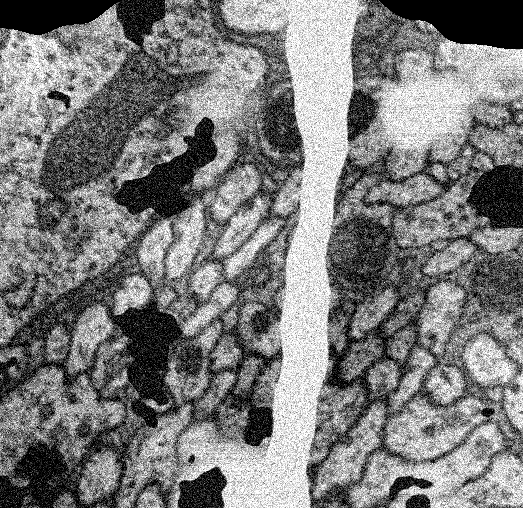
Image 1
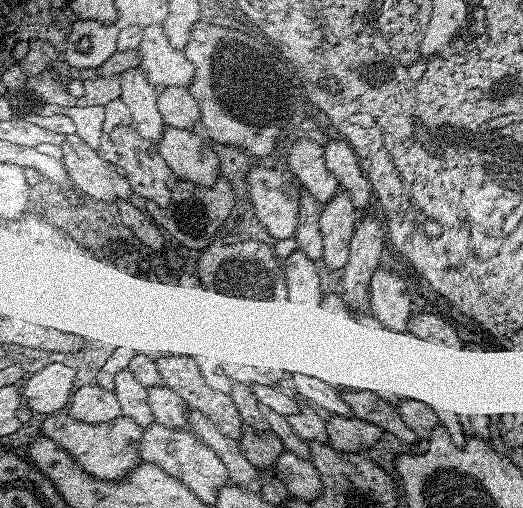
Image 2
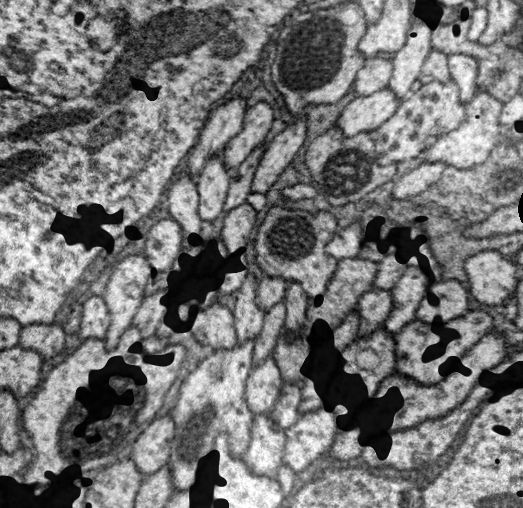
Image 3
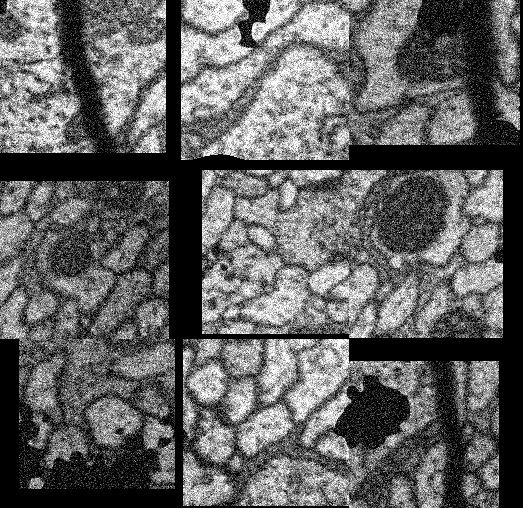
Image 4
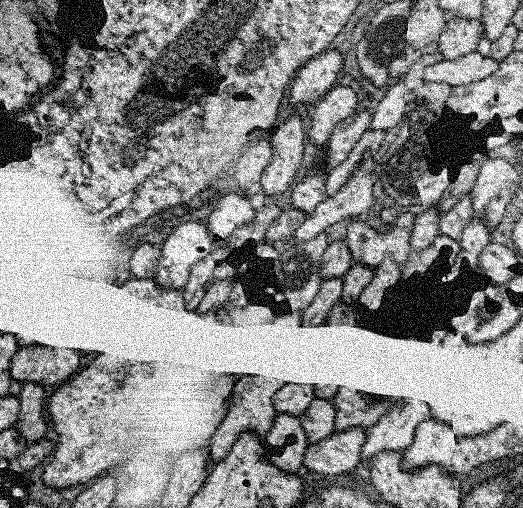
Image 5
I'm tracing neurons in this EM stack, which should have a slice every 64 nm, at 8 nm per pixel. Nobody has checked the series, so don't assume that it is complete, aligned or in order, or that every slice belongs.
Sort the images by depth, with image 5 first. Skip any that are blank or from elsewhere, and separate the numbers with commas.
5, 1, 4, 3, 2

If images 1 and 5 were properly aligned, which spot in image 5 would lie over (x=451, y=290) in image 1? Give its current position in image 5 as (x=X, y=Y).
(x=498, y=170)

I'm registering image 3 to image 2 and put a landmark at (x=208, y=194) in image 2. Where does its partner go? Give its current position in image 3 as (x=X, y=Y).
(x=330, y=151)

